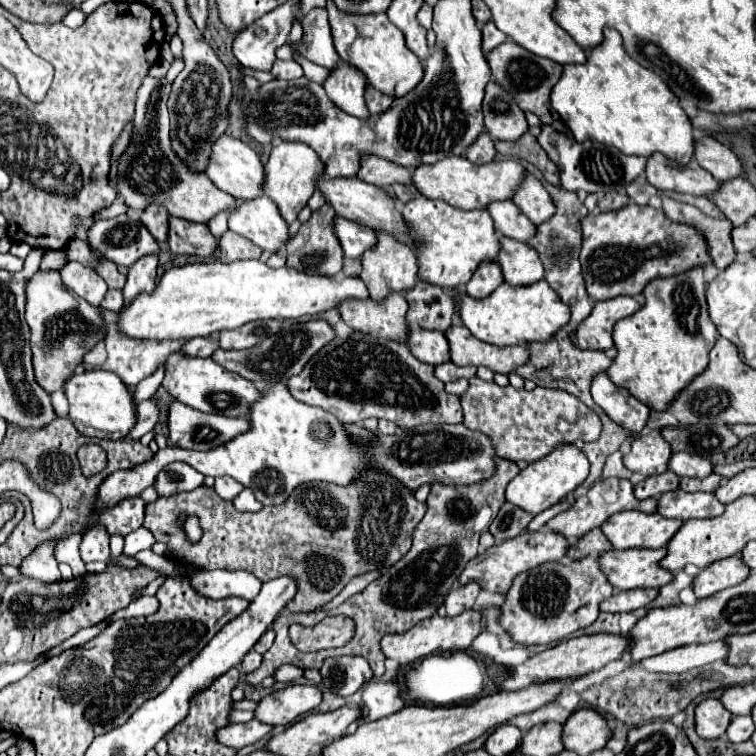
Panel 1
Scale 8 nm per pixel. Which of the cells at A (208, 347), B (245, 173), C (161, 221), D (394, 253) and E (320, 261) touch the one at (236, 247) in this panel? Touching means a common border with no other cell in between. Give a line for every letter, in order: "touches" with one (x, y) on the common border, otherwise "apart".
A: apart
B: apart
C: apart
D: apart
E: apart

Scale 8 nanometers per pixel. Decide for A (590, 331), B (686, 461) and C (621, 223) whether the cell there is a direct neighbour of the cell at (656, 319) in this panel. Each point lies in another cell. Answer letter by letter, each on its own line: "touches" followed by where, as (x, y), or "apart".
A: touches (618, 321)
B: apart
C: touches (671, 274)

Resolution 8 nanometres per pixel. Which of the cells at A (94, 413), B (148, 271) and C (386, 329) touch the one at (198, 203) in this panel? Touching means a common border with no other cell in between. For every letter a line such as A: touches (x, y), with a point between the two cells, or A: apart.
A: apart
B: apart
C: apart

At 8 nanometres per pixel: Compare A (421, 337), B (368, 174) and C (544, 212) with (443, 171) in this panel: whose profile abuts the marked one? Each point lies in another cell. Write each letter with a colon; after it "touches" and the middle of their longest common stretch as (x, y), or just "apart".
A: apart
B: touches (411, 176)
C: touches (518, 185)

